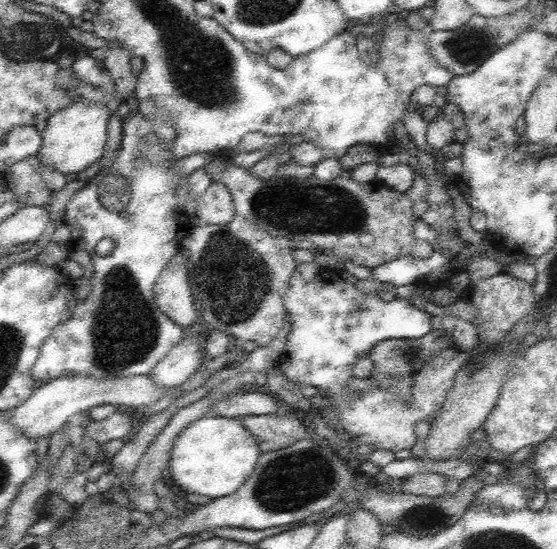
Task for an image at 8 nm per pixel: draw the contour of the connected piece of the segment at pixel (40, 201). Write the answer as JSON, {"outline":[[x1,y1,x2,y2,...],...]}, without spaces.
{"outline":[[14,162,6,168,3,176,9,178,9,188,14,192,14,200,18,201,20,206,48,207,51,203,52,191,42,178,38,162]]}

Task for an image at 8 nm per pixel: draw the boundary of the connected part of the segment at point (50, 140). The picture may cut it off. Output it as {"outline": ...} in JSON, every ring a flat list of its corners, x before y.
{"outline":[[75,102,62,110,57,110,47,120,46,128,41,133,41,146,38,152,40,162,58,171,63,175,72,173,77,174,86,170,90,164,96,164,102,159,104,154,104,146,106,146,107,124,111,115,112,106,109,104,94,102]]}

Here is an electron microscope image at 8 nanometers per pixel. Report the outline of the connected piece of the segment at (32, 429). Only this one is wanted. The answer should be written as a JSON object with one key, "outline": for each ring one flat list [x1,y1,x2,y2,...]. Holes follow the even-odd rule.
{"outline":[[85,375,60,376,47,382,39,383,30,398,9,410,9,418,24,436,36,440,48,438,64,424,73,422,76,414,86,412,93,406,112,404,124,410,140,410,146,415,158,413,175,399,175,392,170,395,170,389,158,387,149,375,133,375,120,378,94,378],[174,396,174,398,172,398]]}

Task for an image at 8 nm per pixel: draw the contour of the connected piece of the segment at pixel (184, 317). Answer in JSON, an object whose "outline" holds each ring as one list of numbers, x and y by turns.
{"outline":[[178,252,156,278,153,287,158,308,184,328,198,322,200,318,195,308,194,287,190,286,187,274,186,258]]}

